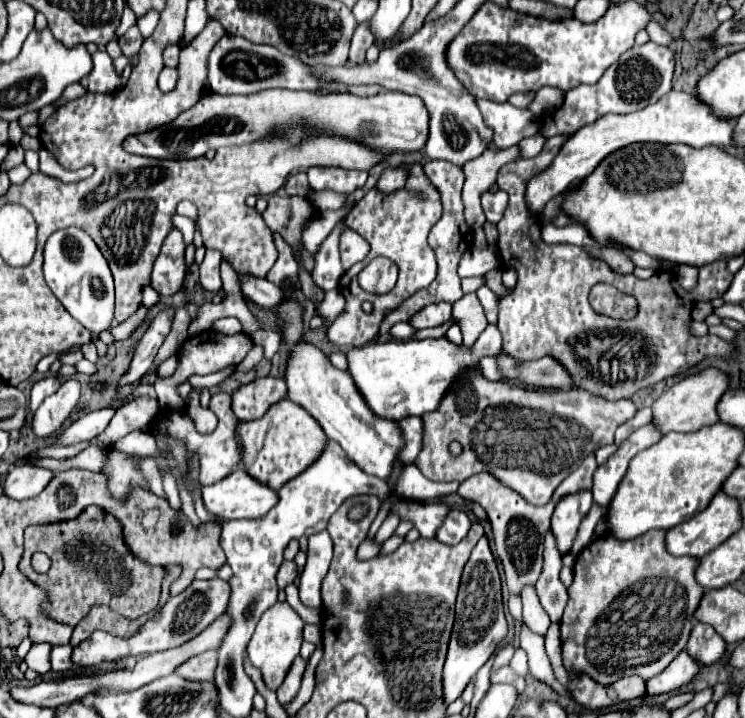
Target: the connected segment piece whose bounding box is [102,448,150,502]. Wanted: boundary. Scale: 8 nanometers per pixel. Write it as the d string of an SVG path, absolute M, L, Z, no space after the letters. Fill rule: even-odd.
M114 448L108 450L108 462L102 468L102 474L108 476L108 492L118 502L126 502L134 488L150 490L148 480L136 466L136 460L140 460L140 456L118 452Z

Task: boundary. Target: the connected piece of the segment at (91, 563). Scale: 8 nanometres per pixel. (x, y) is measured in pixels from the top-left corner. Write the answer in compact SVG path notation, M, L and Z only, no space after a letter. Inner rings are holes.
M90 506L78 518L68 522L28 526L24 538L26 550L18 568L48 594L48 600L42 602L40 608L50 620L76 626L88 614L92 604L108 604L126 618L140 618L156 610L164 568L140 564L140 560L128 552L118 520L106 516L102 508ZM34 552L46 552L50 556L52 566L46 574L32 570L30 558Z

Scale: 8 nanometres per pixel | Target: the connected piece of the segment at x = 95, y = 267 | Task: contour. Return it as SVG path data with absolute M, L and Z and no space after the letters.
M80 228L58 230L44 248L44 278L62 306L92 334L110 328L114 318L114 280L106 258L94 240Z

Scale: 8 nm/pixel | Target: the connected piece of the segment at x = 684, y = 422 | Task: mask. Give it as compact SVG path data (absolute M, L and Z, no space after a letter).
M708 368L700 374L688 376L682 382L674 384L670 390L666 390L652 404L652 424L656 424L662 436L668 432L696 432L704 426L712 426L718 422L716 404L726 390L728 390L728 376L716 368Z

